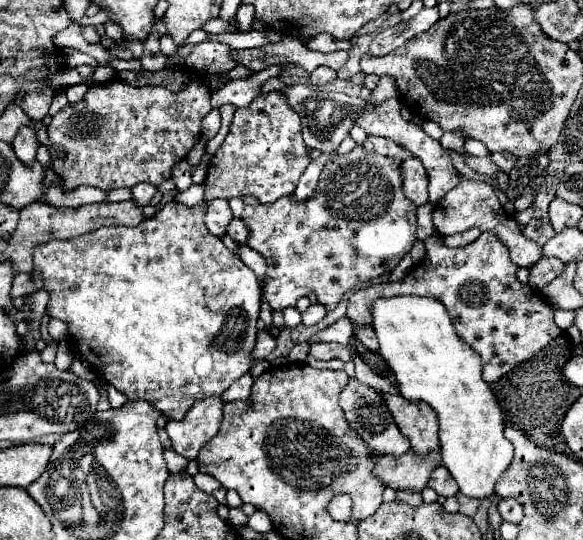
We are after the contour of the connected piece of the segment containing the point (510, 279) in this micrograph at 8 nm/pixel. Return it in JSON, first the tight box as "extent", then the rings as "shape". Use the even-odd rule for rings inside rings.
{"extent":[347,233,561,383],"shape":[[[483,233],[471,245],[457,249],[445,247],[439,237],[427,237],[425,249],[425,259],[415,263],[403,281],[369,285],[355,291],[347,306],[350,320],[359,326],[372,327],[370,306],[381,297],[433,297],[445,305],[459,337],[481,355],[487,383],[499,381],[517,365],[533,359],[561,333],[553,321],[555,309],[535,289],[517,281],[515,271],[519,267],[509,259],[507,247],[493,233]]]}

